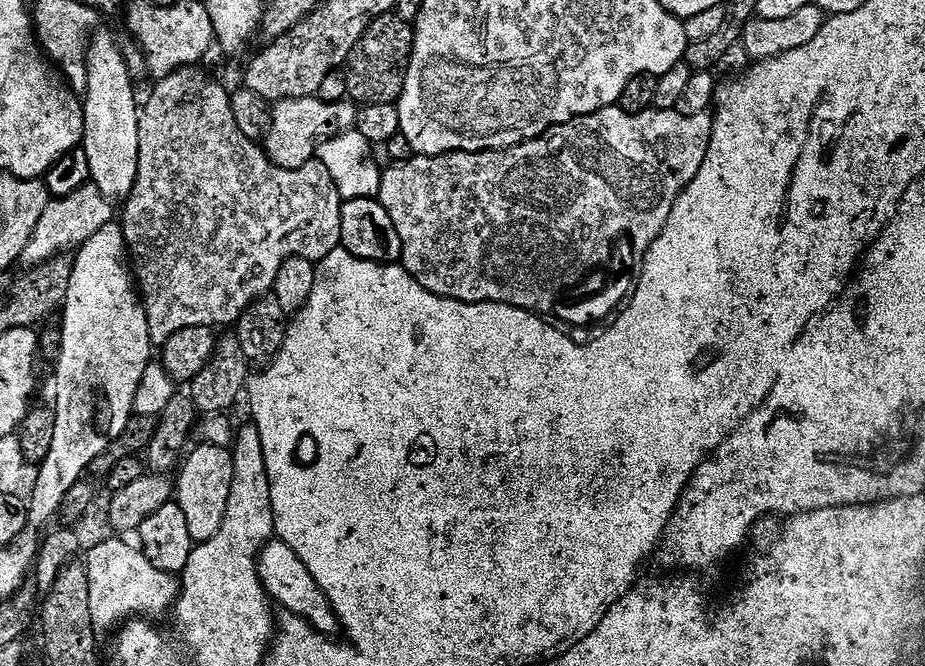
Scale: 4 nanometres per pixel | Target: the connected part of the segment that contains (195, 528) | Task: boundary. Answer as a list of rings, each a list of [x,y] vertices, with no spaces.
[[[203,442],[197,445],[179,465],[180,481],[177,479],[174,484],[174,500],[186,514],[190,538],[196,544],[201,544],[218,534],[222,518],[226,518],[226,502],[230,502],[230,482],[234,482],[234,462],[229,449]]]

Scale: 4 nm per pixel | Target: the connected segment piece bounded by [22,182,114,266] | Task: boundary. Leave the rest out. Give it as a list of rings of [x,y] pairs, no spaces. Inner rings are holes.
[[[91,182],[74,190],[74,194],[49,199],[46,210],[42,210],[42,218],[38,218],[38,226],[34,226],[34,234],[30,234],[30,242],[26,242],[23,263],[28,263],[28,266],[45,264],[55,256],[79,249],[81,244],[94,238],[102,226],[113,223],[112,208],[113,201],[106,199]]]

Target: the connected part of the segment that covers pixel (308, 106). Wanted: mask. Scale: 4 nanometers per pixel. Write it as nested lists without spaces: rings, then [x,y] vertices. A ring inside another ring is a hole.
[[[316,96],[297,100],[282,100],[272,108],[272,125],[262,144],[273,164],[286,170],[298,170],[317,155],[320,145],[333,140],[341,132],[351,132],[356,127],[357,105],[345,98],[334,102],[322,102]]]

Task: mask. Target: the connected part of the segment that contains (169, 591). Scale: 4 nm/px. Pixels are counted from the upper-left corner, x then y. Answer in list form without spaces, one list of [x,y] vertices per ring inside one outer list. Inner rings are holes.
[[[113,538],[100,546],[94,546],[93,549],[87,550],[86,557],[90,582],[90,611],[98,618],[93,622],[96,630],[112,627],[115,629],[133,618],[156,618],[152,616],[162,615],[167,608],[169,611],[180,597],[180,580],[175,575],[156,570],[142,551],[130,550],[124,538]]]

